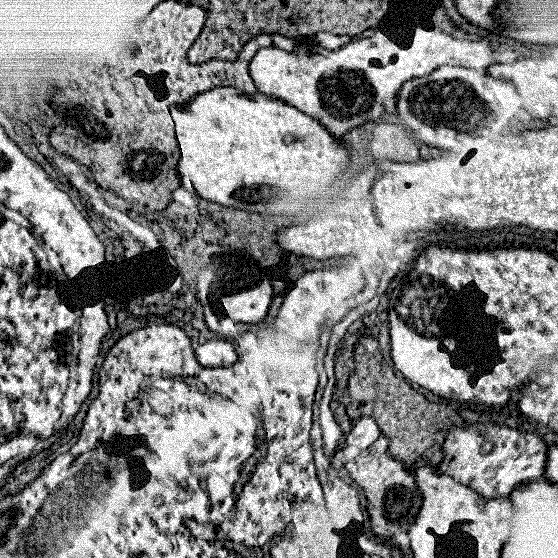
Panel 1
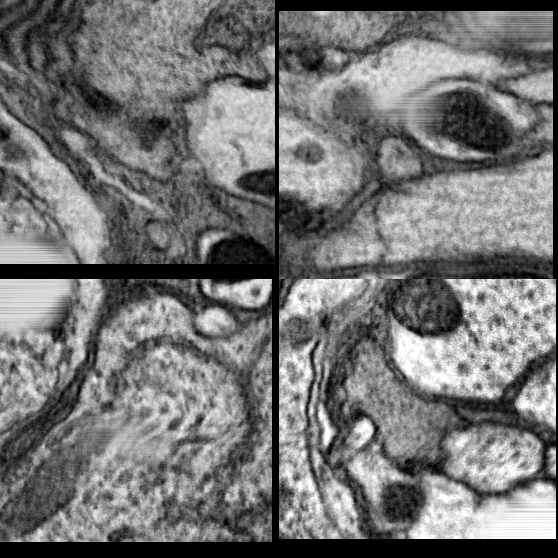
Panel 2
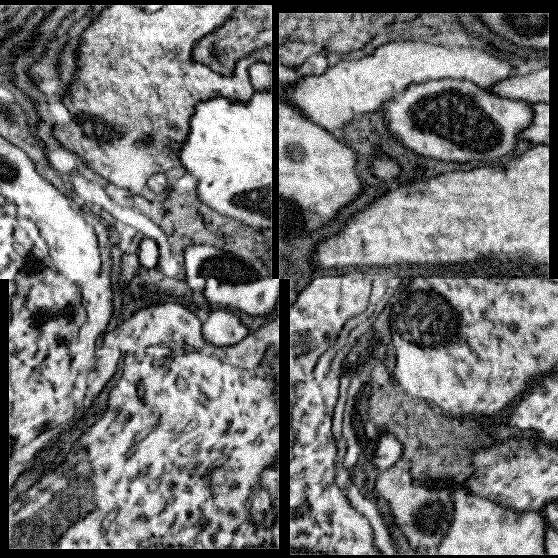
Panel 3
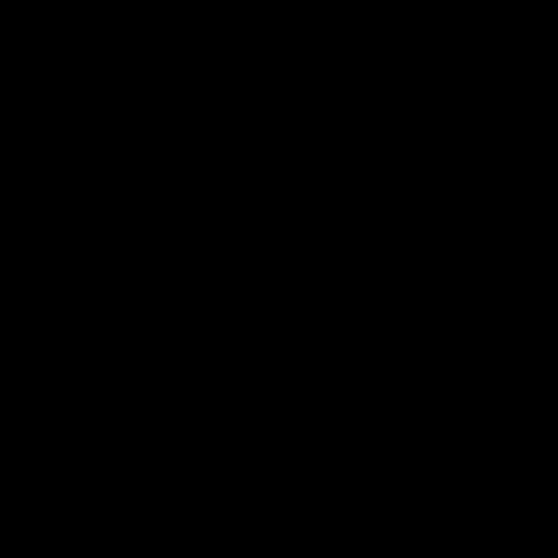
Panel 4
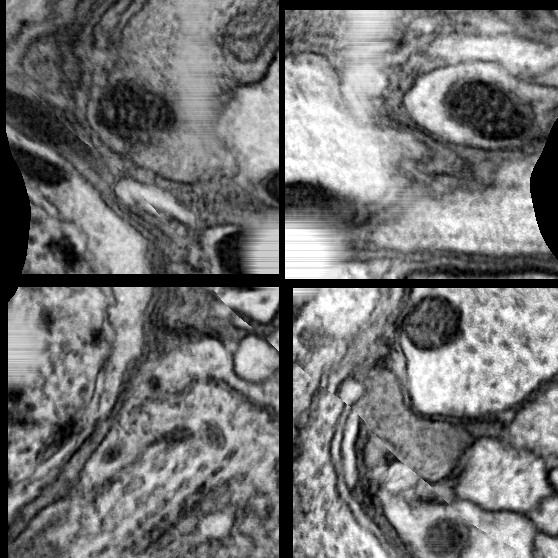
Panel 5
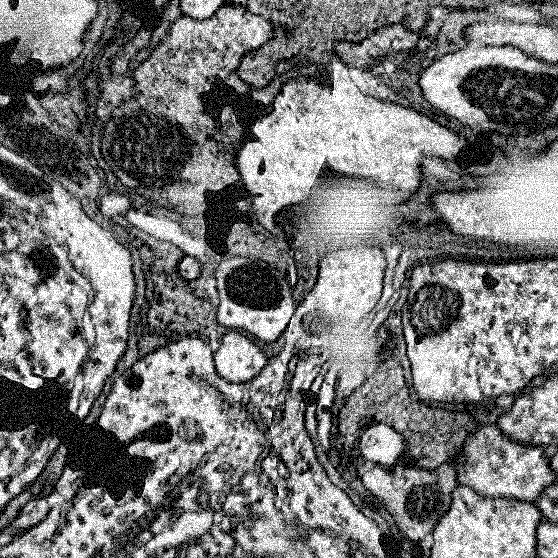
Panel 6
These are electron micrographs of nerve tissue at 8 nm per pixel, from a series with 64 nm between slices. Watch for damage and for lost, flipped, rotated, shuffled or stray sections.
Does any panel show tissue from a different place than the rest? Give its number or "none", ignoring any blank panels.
none

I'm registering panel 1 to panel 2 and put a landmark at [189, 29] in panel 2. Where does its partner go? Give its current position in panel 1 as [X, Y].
[183, 40]

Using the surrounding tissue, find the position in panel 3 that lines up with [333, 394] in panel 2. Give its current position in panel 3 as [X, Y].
[359, 411]

